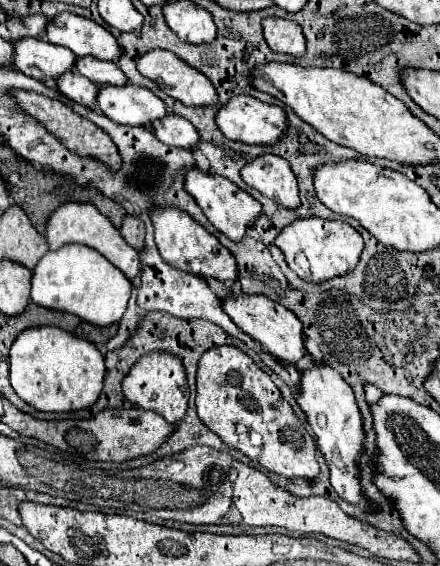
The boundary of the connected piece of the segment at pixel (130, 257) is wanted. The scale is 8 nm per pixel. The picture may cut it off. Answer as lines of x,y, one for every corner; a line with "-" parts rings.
64,203
60,205
46,223
46,241
50,249
58,249
66,243
82,243
86,247
96,249
98,253
102,253
114,267
118,267
126,277
134,277
140,271
140,259
138,253
122,239
120,231
110,223
110,219
106,215
102,215
92,203

